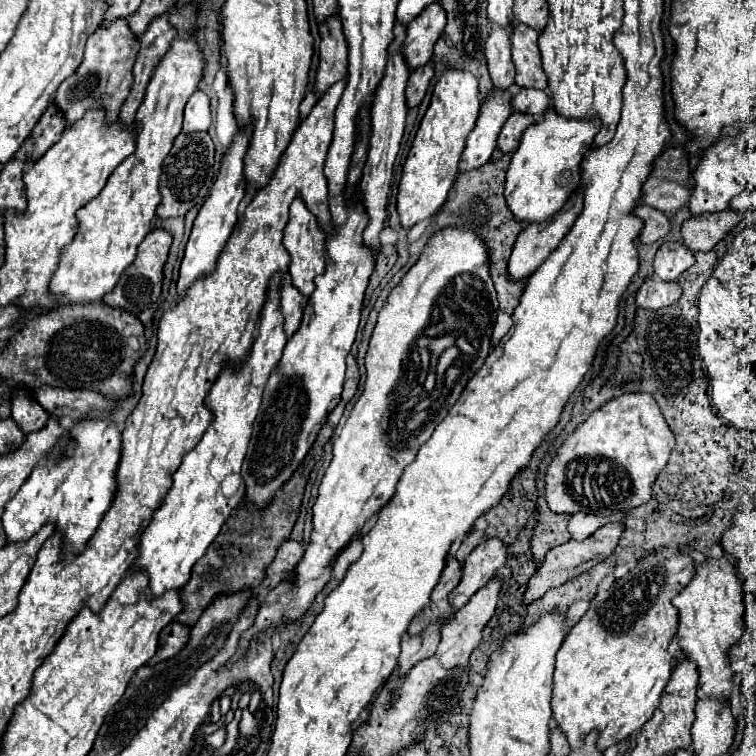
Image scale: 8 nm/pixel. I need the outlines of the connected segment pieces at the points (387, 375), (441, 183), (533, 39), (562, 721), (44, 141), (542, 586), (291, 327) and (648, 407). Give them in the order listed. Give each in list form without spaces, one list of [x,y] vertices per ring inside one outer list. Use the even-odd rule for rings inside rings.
[[[445,229],[445,233],[437,233],[437,237],[431,237],[431,239],[429,239],[429,245],[425,247],[425,253],[421,253],[419,261],[407,271],[407,275],[403,277],[403,281],[391,291],[391,295],[389,295],[387,301],[385,301],[385,307],[383,307],[381,313],[379,313],[379,319],[377,319],[377,325],[375,325],[375,329],[373,329],[373,335],[371,335],[371,341],[369,341],[369,349],[367,349],[367,355],[365,355],[367,385],[363,387],[363,393],[361,393],[361,397],[357,399],[357,403],[355,403],[355,407],[353,407],[353,411],[351,411],[351,415],[349,415],[349,419],[347,419],[347,423],[345,423],[345,427],[341,429],[339,437],[337,437],[335,443],[333,443],[333,459],[331,459],[331,463],[329,463],[329,467],[327,467],[327,471],[325,471],[325,475],[323,475],[323,481],[321,481],[321,485],[319,485],[319,497],[317,497],[317,501],[315,501],[315,505],[313,505],[313,533],[311,533],[311,543],[309,543],[309,547],[305,549],[303,561],[299,561],[299,565],[297,565],[297,569],[295,569],[295,581],[283,581],[281,585],[277,585],[275,589],[269,591],[269,595],[267,595],[267,597],[263,599],[263,603],[261,603],[261,609],[259,609],[259,613],[257,613],[257,617],[255,617],[255,623],[241,635],[239,649],[237,649],[237,653],[233,655],[231,661],[235,661],[237,657],[241,657],[241,655],[247,651],[251,637],[257,635],[259,631],[265,631],[269,625],[279,625],[283,617],[289,617],[289,619],[301,617],[301,613],[305,613],[305,609],[311,605],[313,597],[327,585],[327,581],[331,579],[331,571],[329,571],[329,569],[331,569],[331,565],[335,563],[337,553],[339,553],[343,547],[347,547],[347,543],[349,543],[351,539],[359,537],[363,525],[367,523],[367,519],[369,519],[373,513],[377,513],[377,511],[393,497],[395,485],[397,485],[397,481],[401,479],[403,469],[415,459],[419,447],[431,437],[431,433],[435,431],[435,427],[445,419],[445,415],[447,415],[449,409],[455,405],[455,401],[459,399],[461,391],[465,389],[467,381],[477,373],[477,369],[481,369],[483,361],[487,359],[489,349],[491,349],[491,347],[489,347],[489,339],[491,339],[491,333],[493,333],[493,327],[495,327],[495,319],[497,319],[497,293],[495,293],[493,281],[491,281],[491,277],[489,277],[489,263],[487,263],[485,243],[481,241],[481,237],[477,237],[477,235],[473,233],[473,229]],[[419,341],[429,341],[429,345],[427,345],[427,347],[421,347]]]
[[[447,69],[441,73],[433,89],[431,105],[421,119],[399,181],[397,211],[405,229],[413,227],[421,219],[435,215],[445,203],[449,189],[455,183],[457,165],[465,149],[465,139],[473,131],[479,117],[479,107],[481,99],[477,91],[477,79],[469,71]]]
[[[517,25],[511,35],[511,57],[515,65],[515,83],[519,87],[547,89],[547,75],[541,69],[541,55],[537,47],[539,33],[527,25]]]
[[[671,547],[659,549],[657,553],[645,557],[645,561],[641,561],[641,563],[629,573],[629,577],[619,579],[609,591],[597,593],[597,595],[593,597],[593,601],[591,601],[589,611],[587,611],[587,613],[581,617],[581,621],[569,631],[569,637],[565,637],[561,649],[559,649],[557,655],[555,655],[557,663],[555,663],[555,671],[553,671],[553,699],[551,699],[551,709],[553,709],[553,717],[555,717],[555,721],[557,721],[557,727],[565,733],[565,737],[567,737],[567,741],[569,741],[571,751],[573,751],[573,749],[579,749],[579,747],[583,745],[585,735],[591,733],[591,731],[595,731],[595,729],[599,731],[599,739],[597,739],[597,745],[595,745],[595,747],[597,747],[597,751],[605,751],[607,747],[611,747],[611,745],[615,745],[615,743],[627,739],[633,731],[639,731],[639,729],[643,727],[643,723],[653,715],[653,711],[655,711],[657,705],[659,705],[661,691],[665,689],[665,683],[667,683],[669,677],[671,677],[671,665],[673,665],[673,663],[671,663],[673,659],[671,659],[671,655],[667,653],[667,645],[669,645],[669,641],[673,639],[675,629],[677,629],[677,609],[673,607],[671,599],[693,579],[693,571],[695,571],[695,561],[693,561],[691,557],[681,555],[679,551],[673,553]]]
[[[51,103],[23,145],[27,151],[27,161],[35,163],[39,157],[43,157],[47,149],[51,149],[61,139],[63,131],[65,119],[61,117],[61,111],[55,109],[55,105]]]
[[[609,523],[605,527],[601,527],[599,531],[595,531],[593,535],[589,535],[587,539],[583,541],[567,541],[555,549],[551,549],[543,563],[537,567],[537,571],[533,573],[533,577],[527,581],[527,589],[525,589],[525,595],[523,595],[523,601],[525,605],[529,605],[531,601],[539,599],[545,595],[547,589],[551,587],[557,587],[561,583],[565,583],[567,579],[573,579],[577,575],[581,575],[583,571],[589,571],[593,565],[597,565],[601,559],[605,559],[609,553],[613,553],[613,545],[617,545],[619,537],[621,537],[623,529],[621,529],[621,523]]]
[[[283,285],[281,287],[281,311],[285,315],[287,337],[291,337],[297,331],[305,305],[307,305],[307,297],[301,295],[293,285]]]
[[[625,393],[593,411],[557,449],[557,455],[545,471],[545,499],[553,513],[593,513],[599,517],[617,517],[649,501],[651,485],[665,469],[675,437],[663,419],[657,401],[649,393]]]

